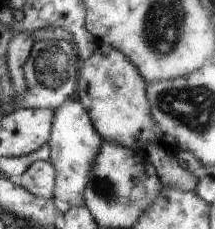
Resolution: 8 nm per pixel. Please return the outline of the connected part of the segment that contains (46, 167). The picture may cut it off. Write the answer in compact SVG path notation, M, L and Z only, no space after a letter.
M37 160L21 174L21 186L37 197L51 199L55 187L55 166L49 161Z

